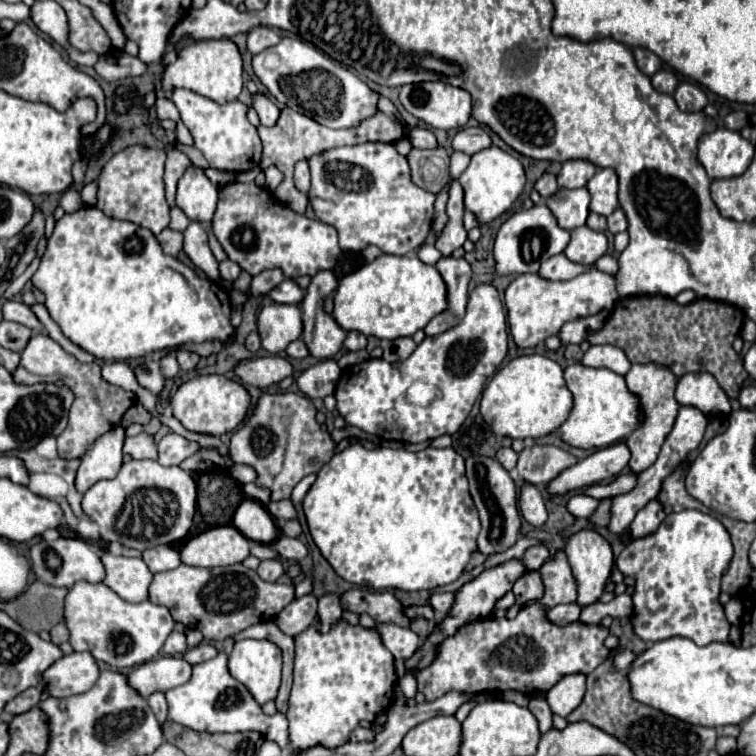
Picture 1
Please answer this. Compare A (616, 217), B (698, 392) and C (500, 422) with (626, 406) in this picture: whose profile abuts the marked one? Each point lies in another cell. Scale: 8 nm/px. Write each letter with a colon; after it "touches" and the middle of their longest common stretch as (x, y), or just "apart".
A: apart
B: apart
C: touches (572, 398)

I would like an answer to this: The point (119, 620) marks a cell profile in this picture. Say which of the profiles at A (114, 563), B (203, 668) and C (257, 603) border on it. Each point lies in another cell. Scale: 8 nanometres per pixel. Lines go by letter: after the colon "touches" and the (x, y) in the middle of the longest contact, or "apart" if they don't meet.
A: touches (120, 596)
B: apart
C: touches (163, 606)

